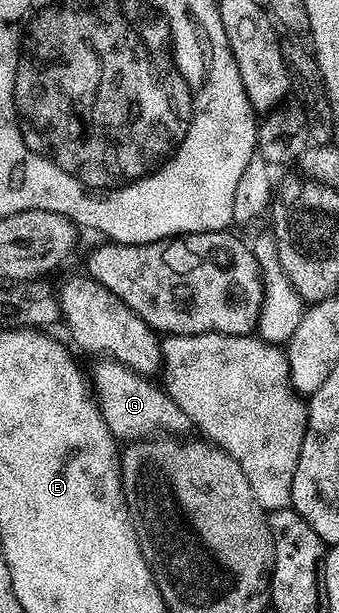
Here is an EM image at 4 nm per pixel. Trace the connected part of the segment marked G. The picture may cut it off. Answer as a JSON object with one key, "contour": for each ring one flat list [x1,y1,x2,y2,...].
{"contour":[[102,361,92,371,92,385,96,390,98,406,114,438,119,441,130,441,135,437,154,437,161,433,166,437,182,437,192,424,188,413,172,401,170,394,161,386,158,387,147,376,128,369,122,363]]}

